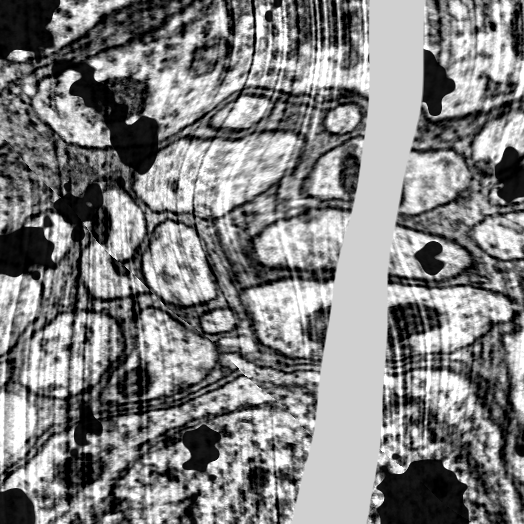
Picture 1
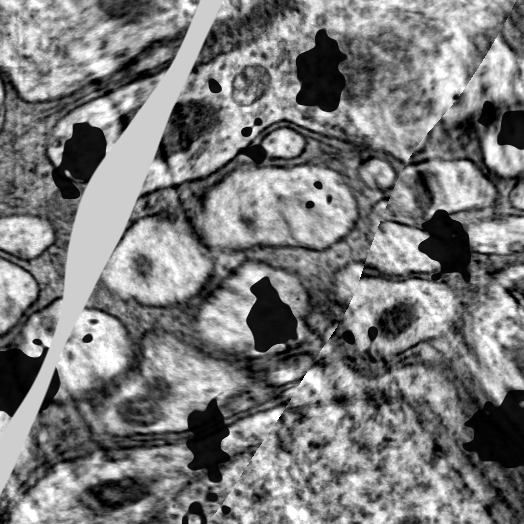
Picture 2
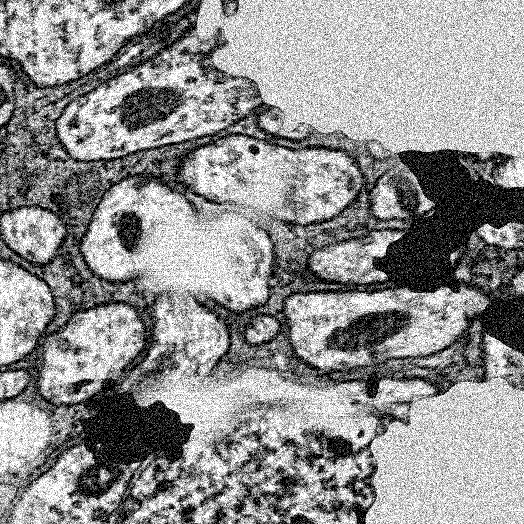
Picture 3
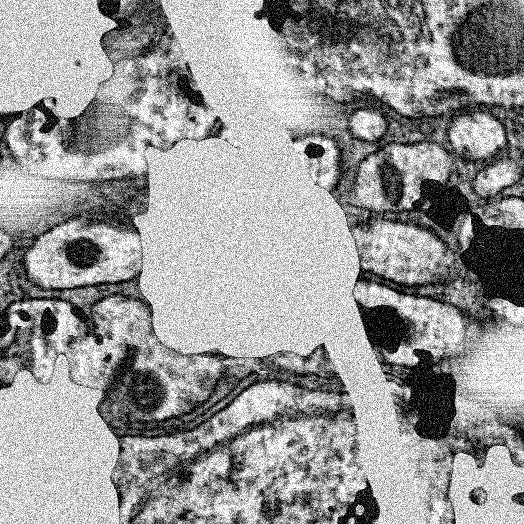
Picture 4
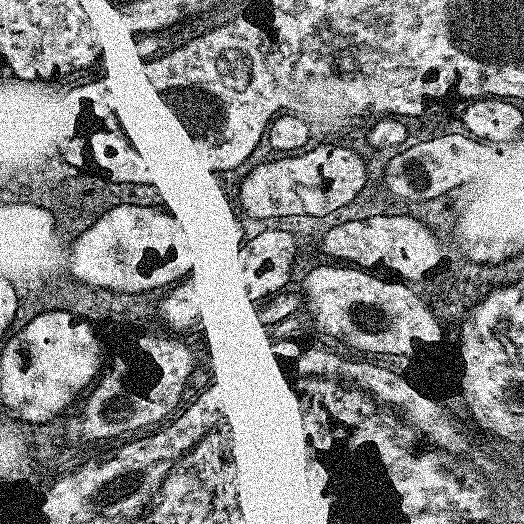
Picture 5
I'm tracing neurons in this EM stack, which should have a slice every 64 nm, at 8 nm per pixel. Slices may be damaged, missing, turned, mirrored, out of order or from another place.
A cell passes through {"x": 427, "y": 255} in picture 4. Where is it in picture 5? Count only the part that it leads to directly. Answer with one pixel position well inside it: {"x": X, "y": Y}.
{"x": 386, "y": 244}

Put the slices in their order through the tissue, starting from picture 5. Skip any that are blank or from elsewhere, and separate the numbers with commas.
5, 2, 3, 1, 4

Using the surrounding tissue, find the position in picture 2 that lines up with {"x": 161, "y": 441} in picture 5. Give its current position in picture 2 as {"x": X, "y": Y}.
{"x": 182, "y": 453}

